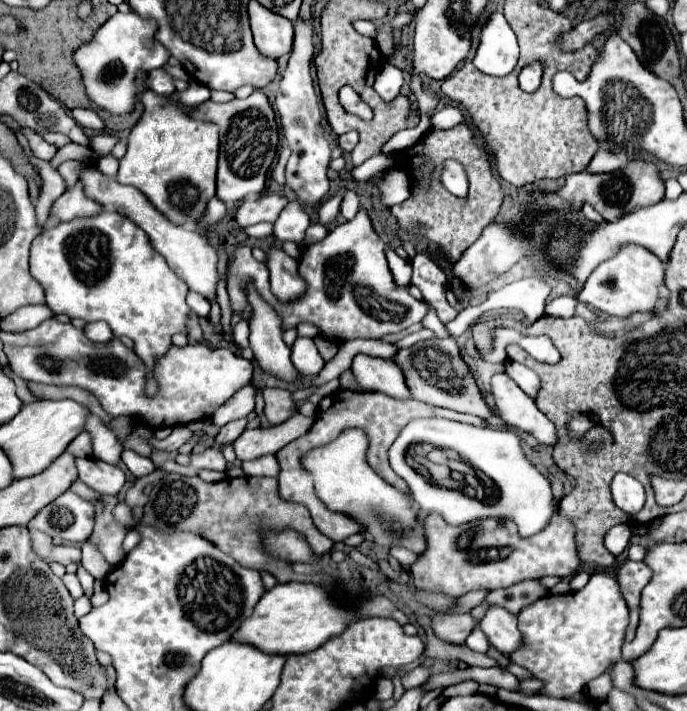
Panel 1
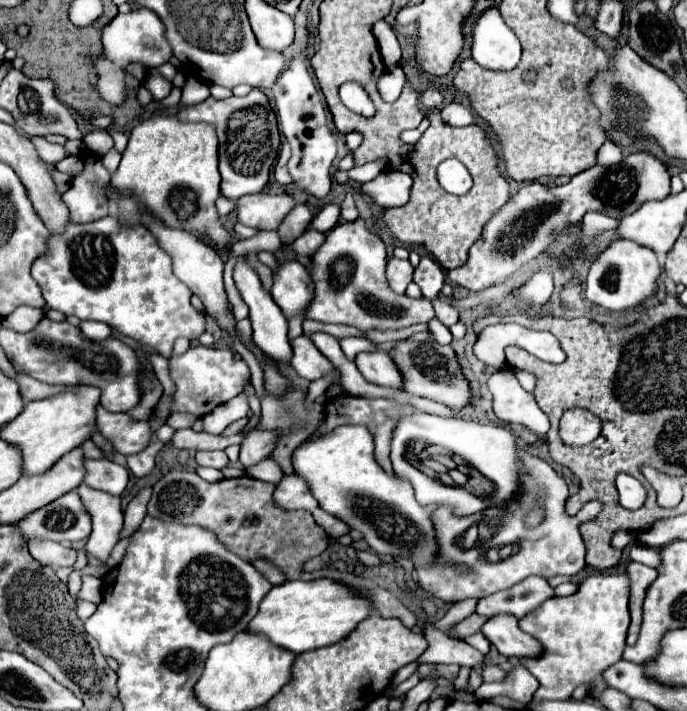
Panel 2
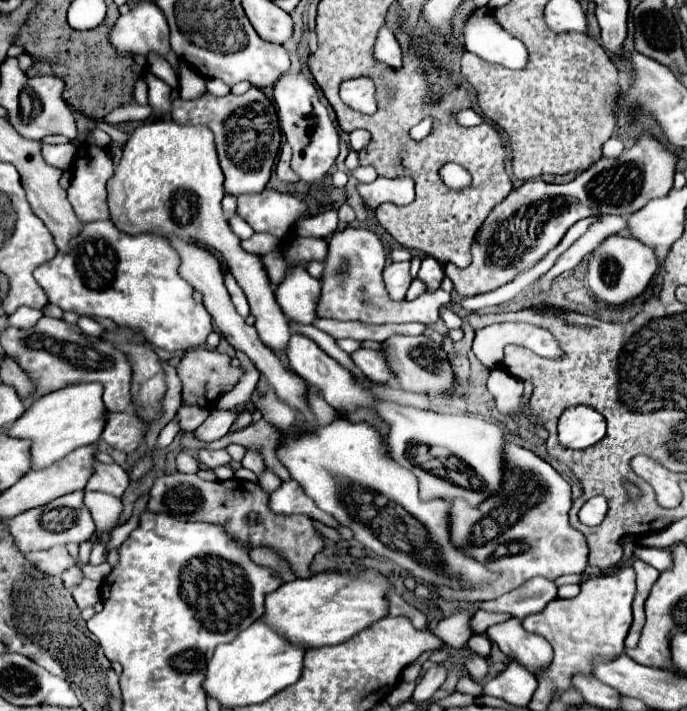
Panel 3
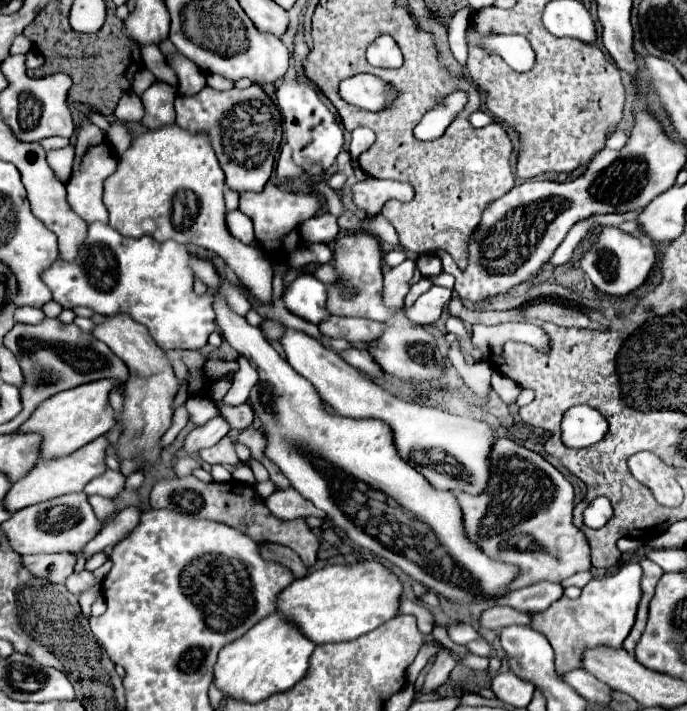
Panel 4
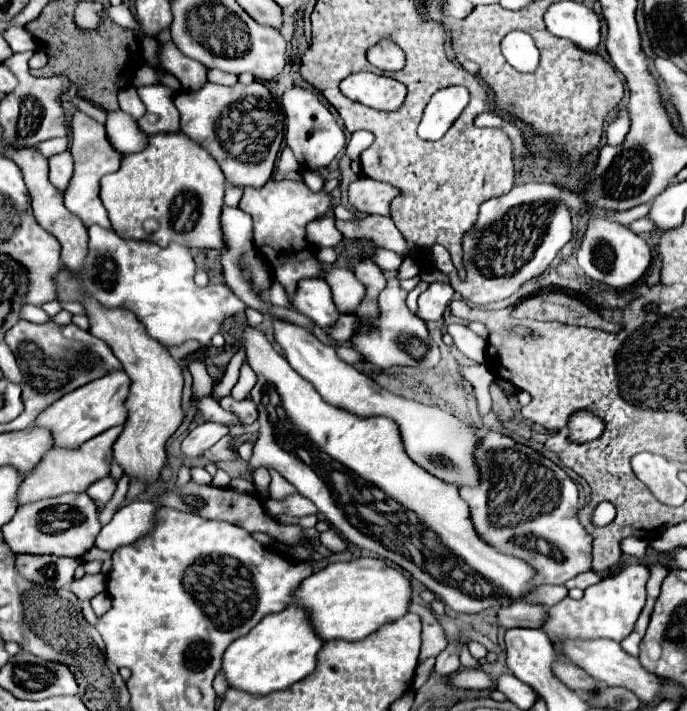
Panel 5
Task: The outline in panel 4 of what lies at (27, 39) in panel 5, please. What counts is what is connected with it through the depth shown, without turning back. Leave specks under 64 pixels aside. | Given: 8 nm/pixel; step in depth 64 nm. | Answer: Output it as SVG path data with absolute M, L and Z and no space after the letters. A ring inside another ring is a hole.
M19 34L10 47L10 54L26 54L32 47L32 43L23 34Z

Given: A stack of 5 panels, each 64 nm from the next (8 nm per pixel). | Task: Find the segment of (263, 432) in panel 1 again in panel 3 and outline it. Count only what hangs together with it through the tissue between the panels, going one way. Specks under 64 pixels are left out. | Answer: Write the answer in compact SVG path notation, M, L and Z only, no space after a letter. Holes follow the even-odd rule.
M248 448L246 454L244 454L244 458L242 458L242 466L248 468L248 470L252 470L254 474L260 474L262 468L264 468L264 460L262 460L260 450L256 450L256 448Z

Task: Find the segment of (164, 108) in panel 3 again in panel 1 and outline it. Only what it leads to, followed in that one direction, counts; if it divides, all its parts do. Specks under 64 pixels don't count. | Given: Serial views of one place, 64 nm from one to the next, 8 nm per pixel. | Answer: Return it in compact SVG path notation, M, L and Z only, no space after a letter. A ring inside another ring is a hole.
M158 68L158 70L152 70L148 74L148 86L156 92L156 94L172 94L176 88L174 88L174 78L164 70L164 68Z

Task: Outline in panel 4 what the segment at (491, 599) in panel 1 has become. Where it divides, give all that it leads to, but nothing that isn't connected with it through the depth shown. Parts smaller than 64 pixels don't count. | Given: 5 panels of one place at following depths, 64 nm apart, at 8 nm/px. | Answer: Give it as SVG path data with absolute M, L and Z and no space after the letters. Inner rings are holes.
M536 582L530 584L522 590L514 590L508 592L508 596L500 598L496 602L496 606L510 606L518 612L526 612L526 614L534 614L540 610L546 610L552 602L556 602L558 598L562 598L562 586L560 584L552 584L552 582Z

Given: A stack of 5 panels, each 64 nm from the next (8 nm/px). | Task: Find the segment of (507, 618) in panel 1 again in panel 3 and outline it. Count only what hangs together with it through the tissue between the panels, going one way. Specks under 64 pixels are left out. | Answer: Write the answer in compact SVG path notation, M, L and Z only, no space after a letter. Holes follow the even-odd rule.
M510 618L506 622L494 624L488 630L488 638L498 644L498 648L512 660L518 660L530 672L546 666L552 660L550 644L538 636L530 634L522 628L518 618Z

